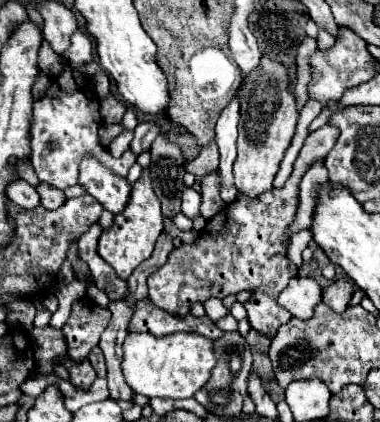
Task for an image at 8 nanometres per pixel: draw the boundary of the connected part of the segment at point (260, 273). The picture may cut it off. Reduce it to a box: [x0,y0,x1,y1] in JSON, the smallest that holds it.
[148,124,340,338]

